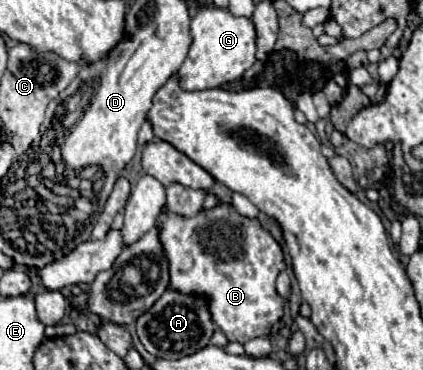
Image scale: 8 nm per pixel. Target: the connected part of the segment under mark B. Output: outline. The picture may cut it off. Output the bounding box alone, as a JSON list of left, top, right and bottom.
[157,205,285,343]

